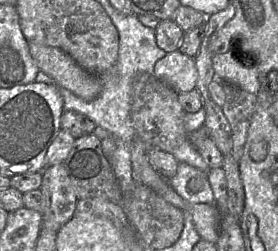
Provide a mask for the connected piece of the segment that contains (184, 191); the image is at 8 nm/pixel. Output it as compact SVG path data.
M181 162L176 174L168 182L181 198L191 204L215 204L207 174L198 168Z

